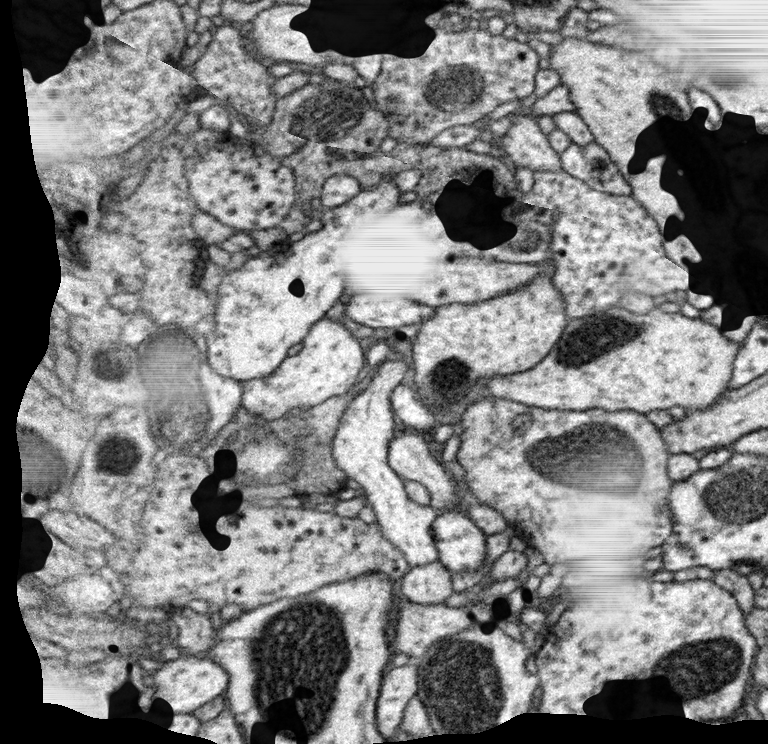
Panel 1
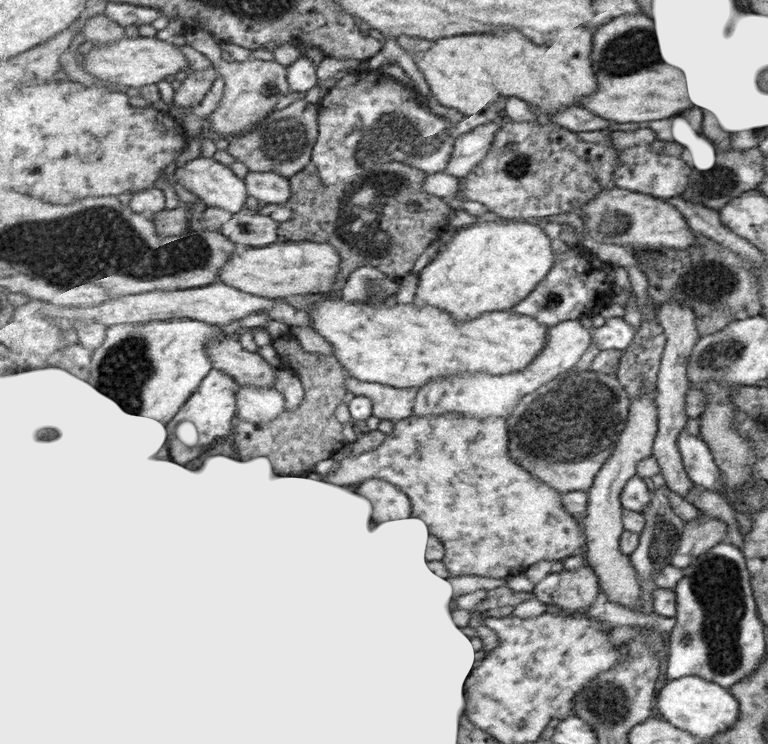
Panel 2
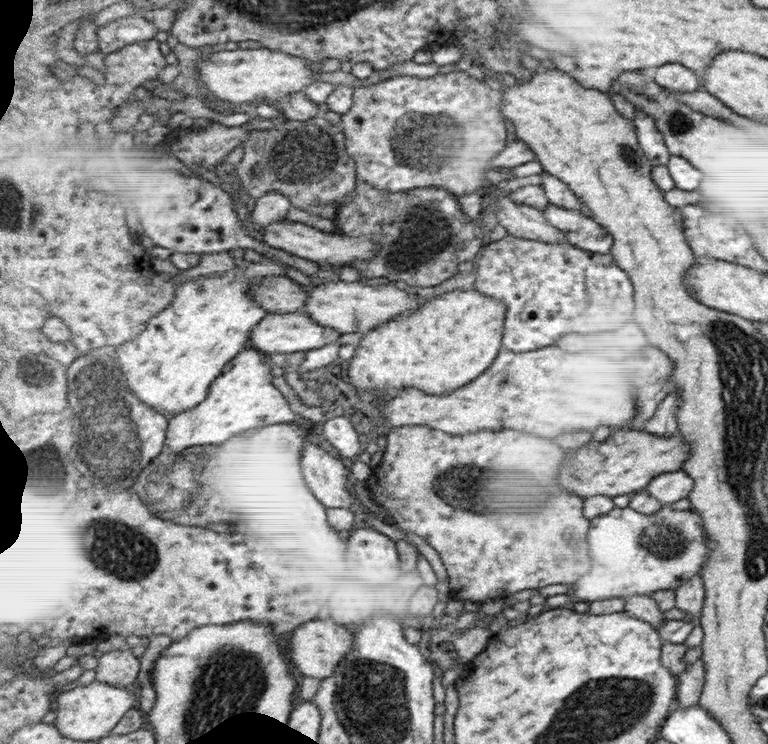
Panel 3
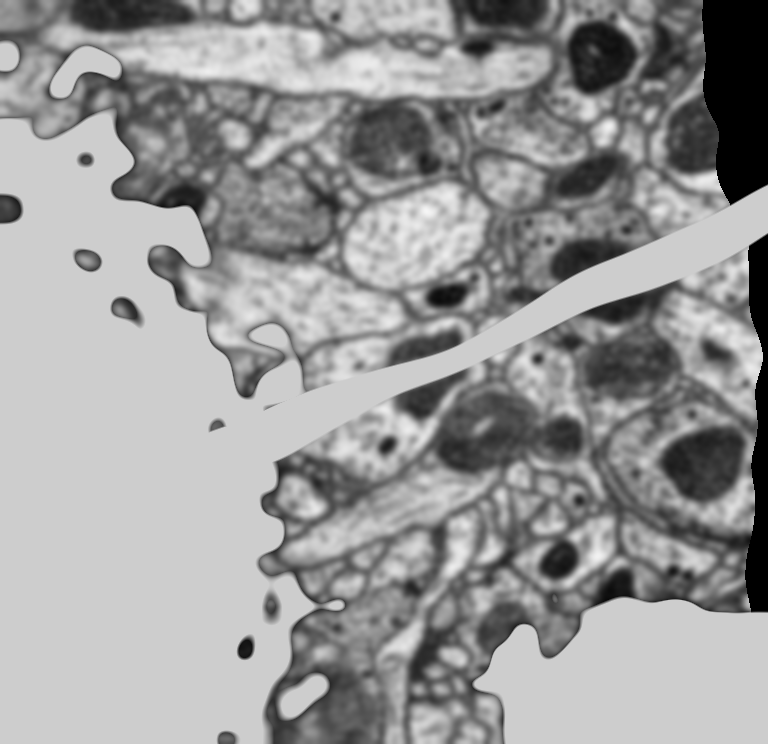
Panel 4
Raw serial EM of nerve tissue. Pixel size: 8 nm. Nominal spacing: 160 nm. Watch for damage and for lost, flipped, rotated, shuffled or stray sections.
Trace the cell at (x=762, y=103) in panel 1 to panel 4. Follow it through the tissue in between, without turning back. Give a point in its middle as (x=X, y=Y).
(x=187, y=43)

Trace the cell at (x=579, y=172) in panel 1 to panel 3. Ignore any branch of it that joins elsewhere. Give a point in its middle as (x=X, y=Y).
(x=584, y=232)

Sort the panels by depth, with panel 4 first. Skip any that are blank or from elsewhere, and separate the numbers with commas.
4, 2, 3, 1

